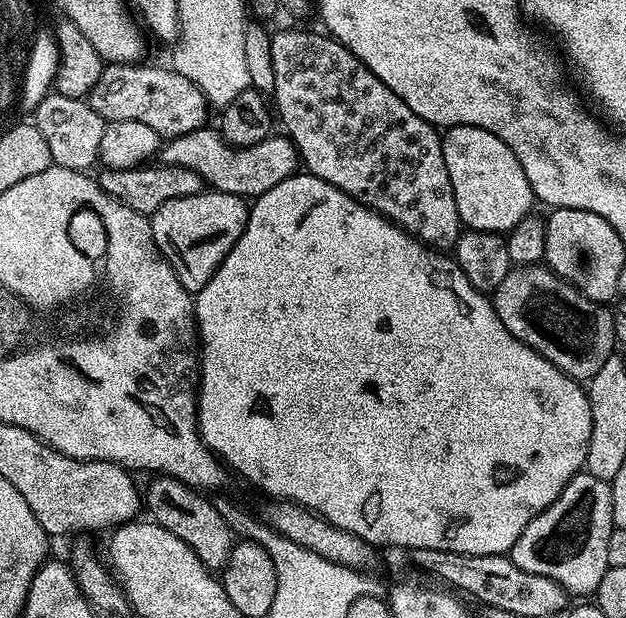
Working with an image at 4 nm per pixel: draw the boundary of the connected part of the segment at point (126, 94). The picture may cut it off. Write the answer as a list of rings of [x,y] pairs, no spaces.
[[[107,63],[104,66],[101,77],[97,77],[97,85],[93,85],[89,96],[92,109],[107,123],[117,121],[141,121],[149,125],[160,137],[174,137],[184,135],[193,129],[204,126],[208,122],[207,111],[209,104],[201,89],[189,77],[181,77],[170,66],[167,67],[143,67],[134,63]]]

